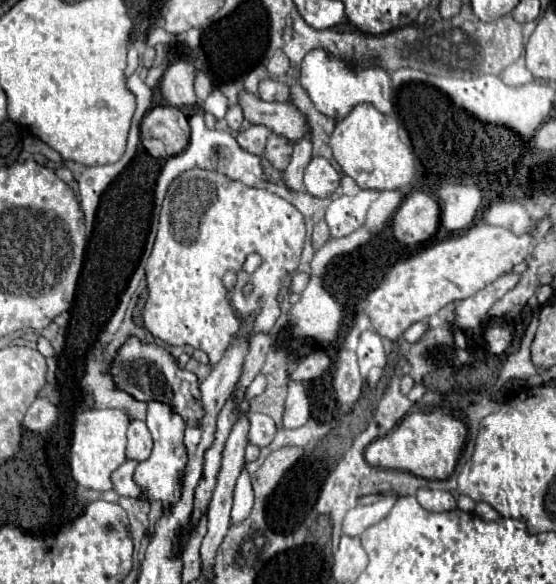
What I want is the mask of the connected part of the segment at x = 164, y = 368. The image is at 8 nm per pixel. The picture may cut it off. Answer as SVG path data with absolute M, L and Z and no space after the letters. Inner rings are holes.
M135 336L129 338L121 350L117 352L117 358L111 364L111 374L113 380L117 384L117 388L129 392L133 398L149 402L149 400L159 400L159 402L167 402L177 414L183 416L185 424L195 426L197 420L203 416L203 410L197 402L199 396L199 382L197 376L189 370L183 370L175 364L175 360L171 358L171 354L155 344L147 344L147 342L139 342ZM187 382L189 390L193 394L193 400L187 400L185 394L181 392L181 384Z

